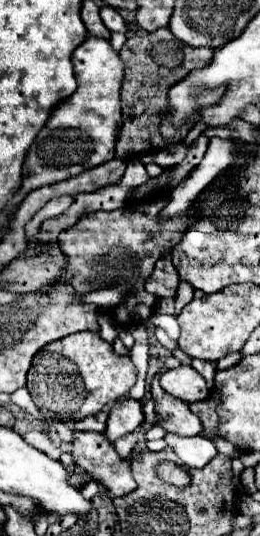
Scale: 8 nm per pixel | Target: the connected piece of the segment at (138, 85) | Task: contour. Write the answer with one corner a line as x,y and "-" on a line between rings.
159,28
155,32
143,34
143,36
131,36
127,38
125,46
119,52
121,62
125,64
125,74
123,74
123,86
121,86
121,106
123,106
123,126
119,132
117,140
117,158
131,158
135,154
147,154
147,152
159,152
165,146
165,140
161,136
159,122
165,116
165,108
169,104
169,88
175,86
179,80
183,80
189,72
197,68
205,68
213,60
215,50
213,48
193,48
183,42
179,42
169,28

